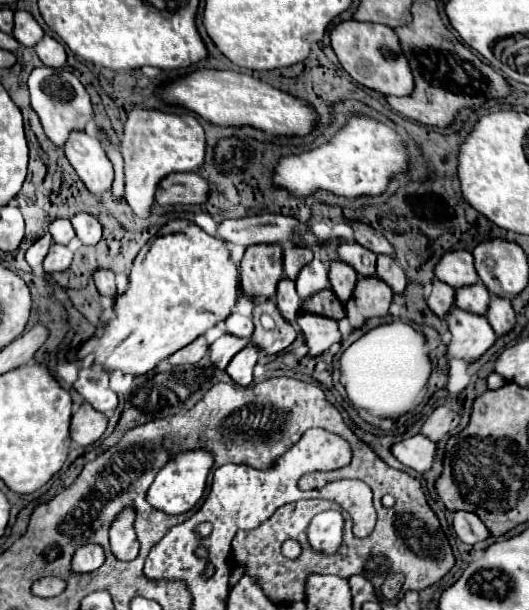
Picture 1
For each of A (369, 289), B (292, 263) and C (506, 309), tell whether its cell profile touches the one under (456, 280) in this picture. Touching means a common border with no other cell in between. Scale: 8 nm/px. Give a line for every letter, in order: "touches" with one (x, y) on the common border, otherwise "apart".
A: apart
B: apart
C: apart

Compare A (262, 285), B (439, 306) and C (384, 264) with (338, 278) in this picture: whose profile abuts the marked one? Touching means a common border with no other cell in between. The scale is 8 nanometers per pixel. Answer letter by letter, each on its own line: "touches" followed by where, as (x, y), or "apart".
A: apart
B: apart
C: apart

